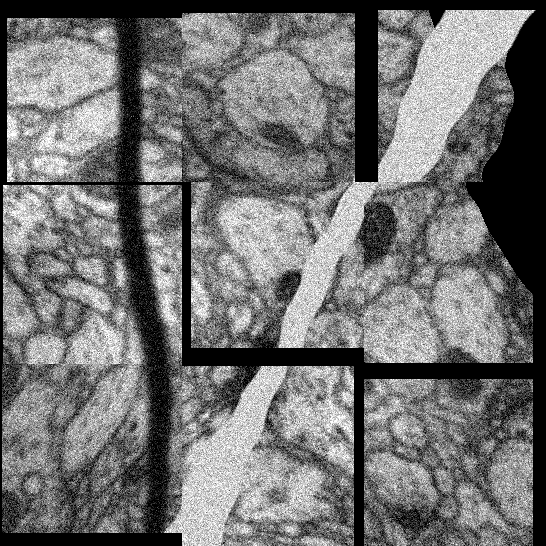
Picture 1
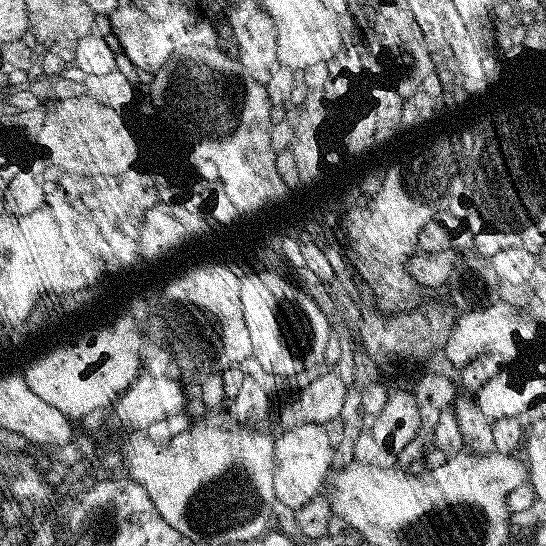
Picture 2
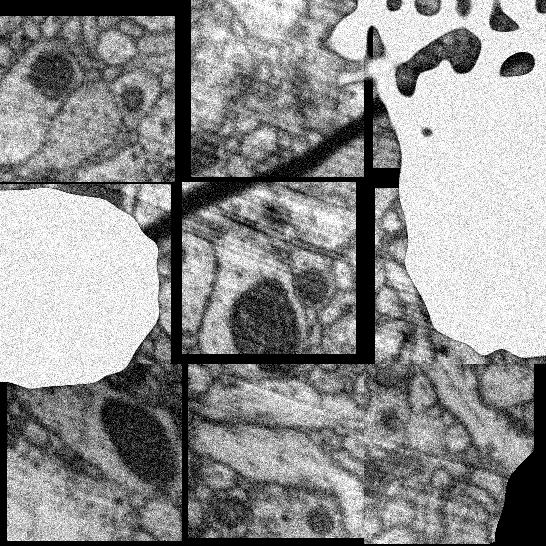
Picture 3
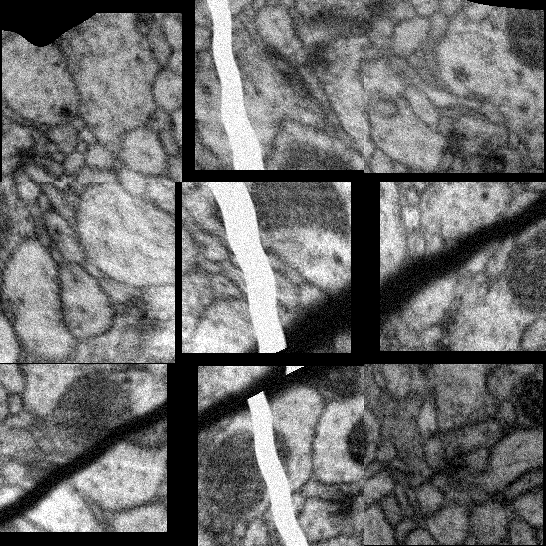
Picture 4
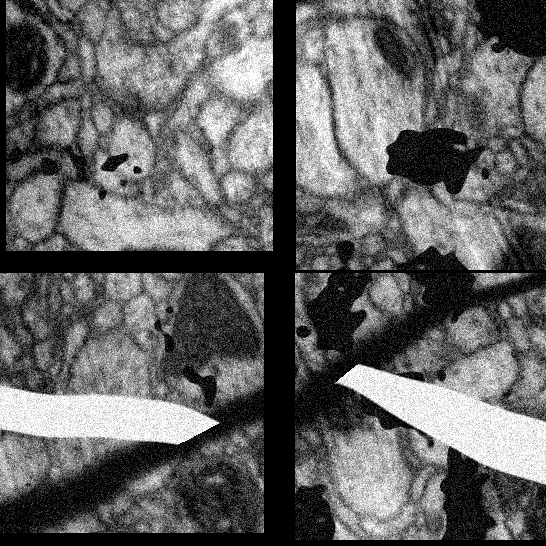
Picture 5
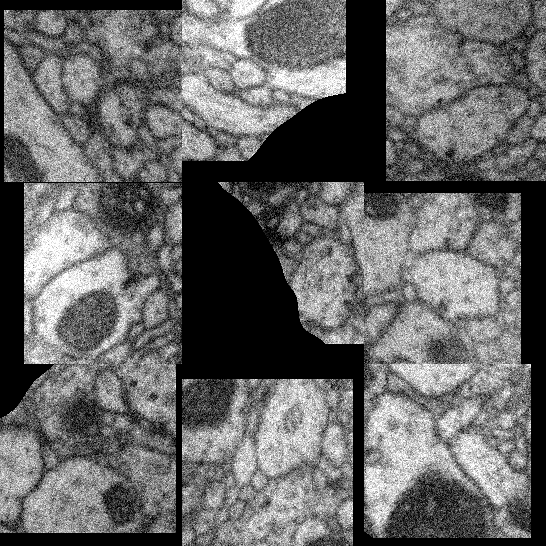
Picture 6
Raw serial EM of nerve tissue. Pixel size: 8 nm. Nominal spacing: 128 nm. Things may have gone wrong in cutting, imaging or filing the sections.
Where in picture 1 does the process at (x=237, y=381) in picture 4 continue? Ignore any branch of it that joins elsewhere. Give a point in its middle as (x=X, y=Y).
(x=268, y=235)

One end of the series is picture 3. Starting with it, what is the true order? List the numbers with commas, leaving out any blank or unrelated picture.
3, 1, 6, 5, 2, 4

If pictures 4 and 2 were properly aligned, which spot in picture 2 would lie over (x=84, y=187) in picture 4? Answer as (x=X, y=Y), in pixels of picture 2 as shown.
(x=53, y=104)

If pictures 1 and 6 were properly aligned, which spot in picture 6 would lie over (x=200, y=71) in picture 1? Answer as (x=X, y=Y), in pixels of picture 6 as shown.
(x=440, y=415)

